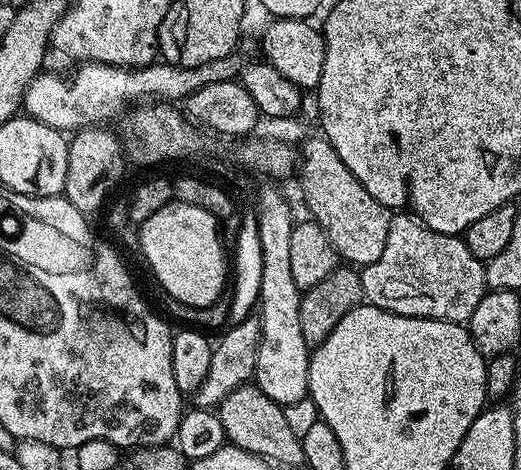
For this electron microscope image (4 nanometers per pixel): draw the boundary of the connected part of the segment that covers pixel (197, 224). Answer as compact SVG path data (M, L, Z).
M173 199L139 225L140 252L149 270L156 275L161 290L169 296L169 301L201 308L218 302L225 295L224 283L227 285L230 280L230 264L227 259L224 261L224 244L220 241L220 228L216 224L219 224L217 217L202 210L202 206L190 206Z

